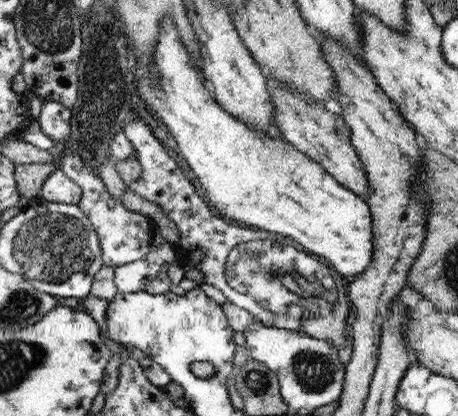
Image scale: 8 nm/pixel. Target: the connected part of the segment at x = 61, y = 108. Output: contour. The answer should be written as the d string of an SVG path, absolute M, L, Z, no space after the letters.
M47 100L41 106L40 116L36 120L42 131L52 139L56 151L66 146L71 133L71 115L72 108L59 102Z

